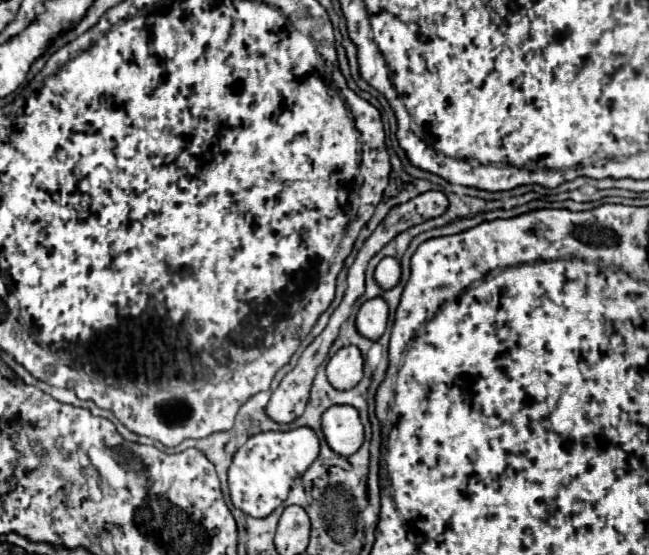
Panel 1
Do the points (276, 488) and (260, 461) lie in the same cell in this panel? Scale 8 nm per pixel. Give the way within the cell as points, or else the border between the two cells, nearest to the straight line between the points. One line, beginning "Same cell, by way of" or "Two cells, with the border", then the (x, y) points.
Same cell, by way of (265, 476)

